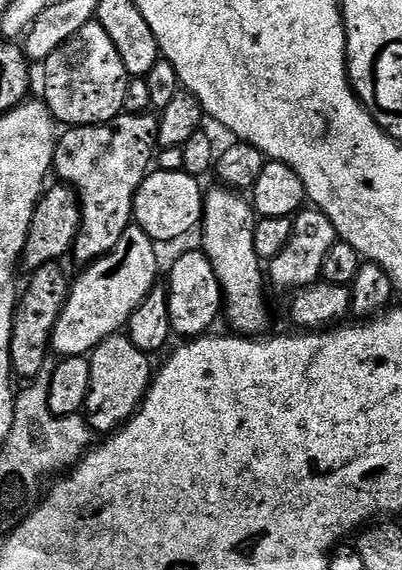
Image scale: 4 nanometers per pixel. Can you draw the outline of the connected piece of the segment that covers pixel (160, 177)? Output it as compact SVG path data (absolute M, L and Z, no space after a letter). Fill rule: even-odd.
M159 168L146 174L142 186L134 197L133 220L156 243L178 241L202 224L203 182L182 169L164 170Z

